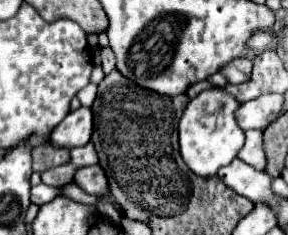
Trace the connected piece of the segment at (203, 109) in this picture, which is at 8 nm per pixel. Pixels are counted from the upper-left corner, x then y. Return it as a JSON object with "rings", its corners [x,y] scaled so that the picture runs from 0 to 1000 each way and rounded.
{"rings":[[[747,370],[705,387],[691,413],[663,421],[656,447],[642,455],[635,498],[622,515],[622,643],[642,702],[670,736],[684,736],[684,753],[712,753],[712,762],[747,753],[753,728],[795,702],[837,643],[851,566],[830,549],[809,498],[823,447],[830,438],[816,430],[816,413],[781,396],[781,379],[767,370]]]}

